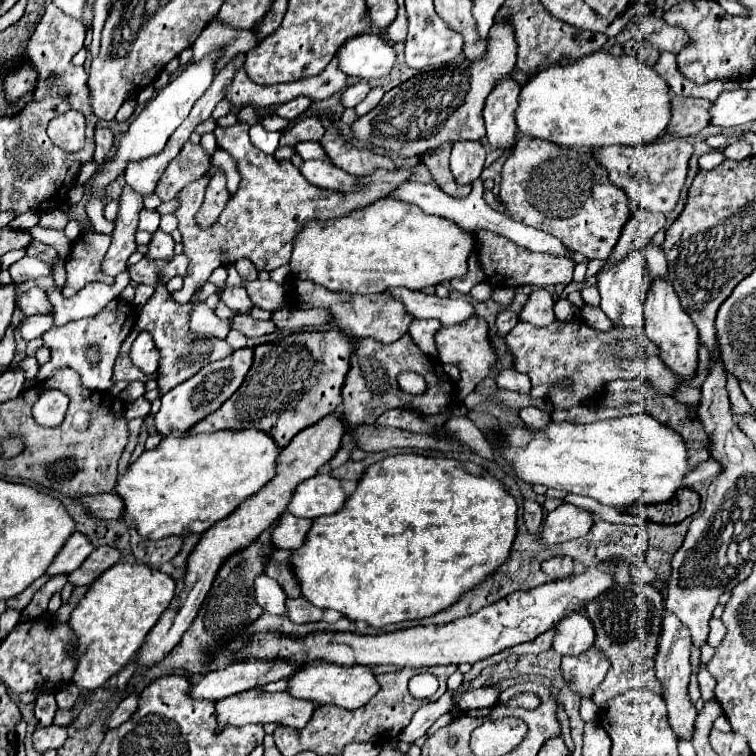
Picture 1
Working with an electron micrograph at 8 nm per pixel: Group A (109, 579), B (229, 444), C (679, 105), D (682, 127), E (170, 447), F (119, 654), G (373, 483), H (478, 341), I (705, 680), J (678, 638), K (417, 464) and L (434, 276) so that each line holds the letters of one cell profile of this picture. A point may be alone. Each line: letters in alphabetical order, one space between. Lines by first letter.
A F
B E
C D
G K
H
I
J
L

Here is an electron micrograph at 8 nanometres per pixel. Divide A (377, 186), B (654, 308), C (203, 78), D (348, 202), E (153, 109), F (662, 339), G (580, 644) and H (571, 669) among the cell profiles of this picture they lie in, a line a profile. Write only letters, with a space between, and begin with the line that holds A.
A D
B F
C E
G
H

